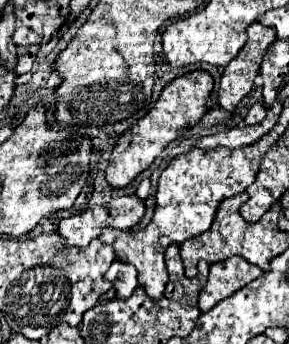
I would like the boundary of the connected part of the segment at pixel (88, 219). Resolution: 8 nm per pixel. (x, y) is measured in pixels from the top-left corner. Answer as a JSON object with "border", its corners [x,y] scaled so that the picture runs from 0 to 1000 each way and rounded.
{"border":[[[284,613],[270,625],[228,631],[201,654],[201,677],[228,695],[235,718],[304,718],[304,706],[353,677],[325,613]]]}

